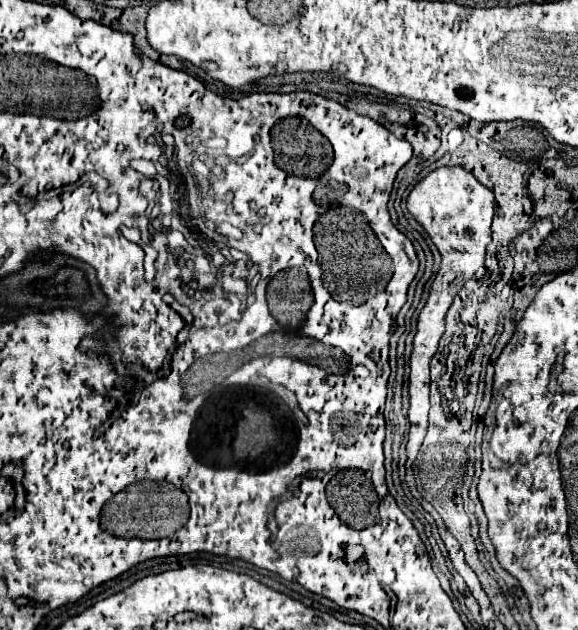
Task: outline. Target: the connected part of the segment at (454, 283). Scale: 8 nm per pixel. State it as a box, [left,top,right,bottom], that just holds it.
[406,167,494,497]

